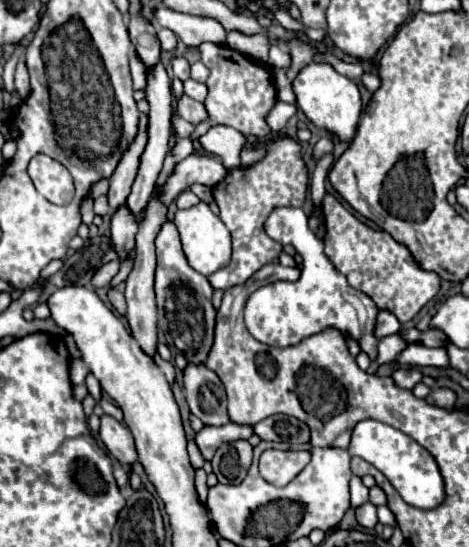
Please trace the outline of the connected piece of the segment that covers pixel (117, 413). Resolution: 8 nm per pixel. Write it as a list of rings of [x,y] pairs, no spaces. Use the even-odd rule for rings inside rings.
[[[103,396],[98,404],[102,407],[105,414],[114,417],[116,420],[123,421],[123,413],[119,407],[113,404],[112,401],[107,400],[107,397]]]

